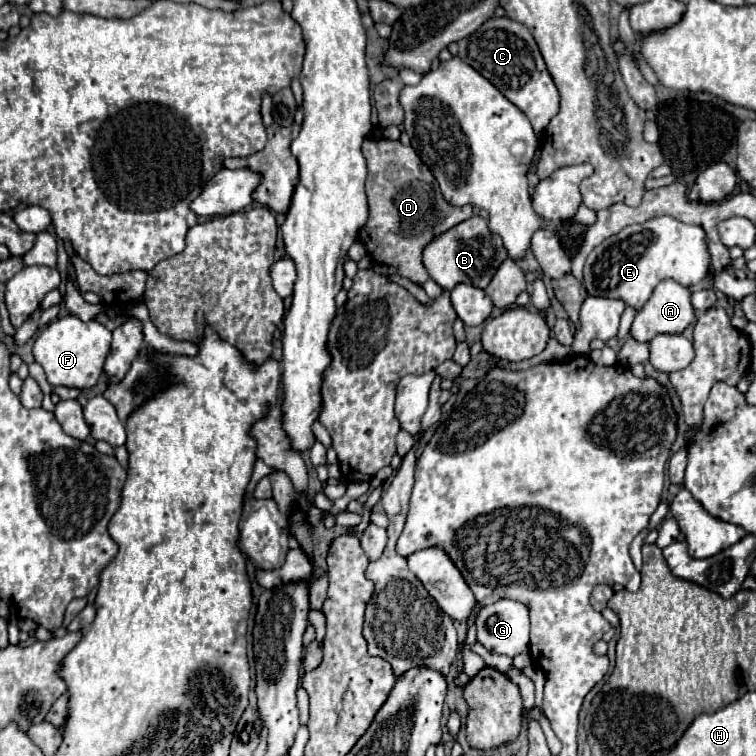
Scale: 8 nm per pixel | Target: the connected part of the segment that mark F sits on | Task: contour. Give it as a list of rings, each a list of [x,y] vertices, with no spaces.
[[[67,315],[63,319],[55,319],[49,323],[33,345],[35,361],[43,367],[47,381],[55,385],[75,387],[75,389],[89,389],[97,383],[99,375],[103,373],[103,363],[111,349],[111,331],[97,323],[95,319],[83,323],[81,319]]]

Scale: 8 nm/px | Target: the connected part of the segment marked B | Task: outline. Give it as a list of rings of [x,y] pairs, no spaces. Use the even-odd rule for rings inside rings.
[[[479,215],[451,227],[443,235],[435,237],[423,249],[423,265],[429,271],[429,277],[443,289],[451,291],[457,283],[469,283],[479,289],[485,289],[495,275],[497,267],[507,259],[507,251],[503,249],[503,241],[487,229],[487,221]]]

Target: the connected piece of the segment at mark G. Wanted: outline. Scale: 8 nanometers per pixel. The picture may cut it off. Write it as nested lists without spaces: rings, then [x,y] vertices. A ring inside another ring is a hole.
[[[501,599],[485,605],[475,625],[477,643],[491,653],[515,657],[529,649],[529,609],[523,603]]]

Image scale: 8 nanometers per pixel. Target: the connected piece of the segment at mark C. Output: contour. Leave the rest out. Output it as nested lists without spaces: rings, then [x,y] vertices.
[[[507,17],[485,21],[471,37],[461,39],[459,59],[479,71],[487,81],[491,81],[513,105],[517,105],[531,121],[535,133],[541,133],[547,123],[559,113],[559,93],[543,63],[539,47],[531,31]]]

